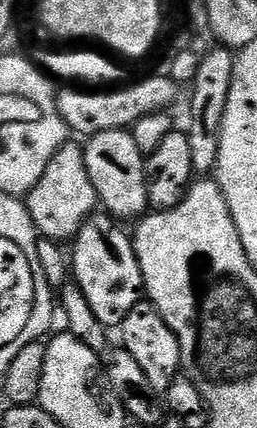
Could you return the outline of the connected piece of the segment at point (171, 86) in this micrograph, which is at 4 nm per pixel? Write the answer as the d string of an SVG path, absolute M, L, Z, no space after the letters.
M169 75L146 77L135 85L126 85L123 89L114 87L109 91L87 91L82 87L66 88L70 89L59 88L56 93L60 119L64 119L71 134L79 133L82 139L100 135L100 131L129 130L140 119L169 110L169 105L177 99L180 91L180 85Z

